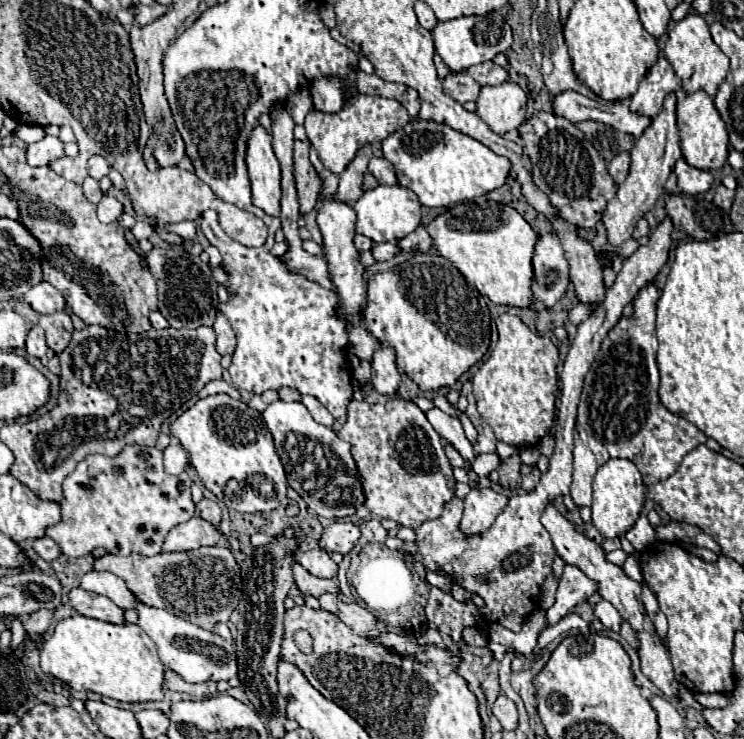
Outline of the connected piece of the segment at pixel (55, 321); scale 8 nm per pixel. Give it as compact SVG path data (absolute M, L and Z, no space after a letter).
M52 313L52 315L40 315L40 327L46 331L46 343L54 353L64 351L72 339L72 319L66 313Z

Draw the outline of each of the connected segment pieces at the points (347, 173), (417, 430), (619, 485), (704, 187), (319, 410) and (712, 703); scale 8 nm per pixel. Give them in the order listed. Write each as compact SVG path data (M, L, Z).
M364 145L356 157L348 163L348 167L344 169L344 173L340 175L340 183L338 183L338 199L346 201L346 203L354 203L358 201L358 197L362 195L362 177L366 173L368 161L372 159L372 145Z
M352 399L348 419L338 435L352 443L352 455L366 491L364 507L376 517L416 529L428 519L438 519L444 503L454 497L456 481L442 439L428 423L424 411L412 401L388 399L386 403L366 403Z
M610 459L604 463L596 477L594 477L594 499L592 499L592 523L600 531L600 535L606 541L612 541L620 535L626 535L626 531L636 523L642 505L646 501L646 487L642 483L640 471L636 465L628 459Z
M682 157L676 161L674 171L678 175L678 187L686 195L698 195L698 193L704 193L712 187L712 181L714 181L712 173L688 165Z
M304 395L304 405L306 405L306 409L312 413L312 417L314 417L318 423L322 423L322 425L326 425L326 427L332 427L334 417L328 413L328 409L326 409L316 397Z
M694 693L694 699L696 699L702 707L724 709L724 707L728 705L726 695L722 695L722 693Z

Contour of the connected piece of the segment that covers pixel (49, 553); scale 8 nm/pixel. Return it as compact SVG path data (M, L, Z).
M50 537L36 539L36 541L32 543L32 547L34 547L34 551L36 551L42 559L46 559L46 561L54 561L54 559L58 559L58 557L62 555L60 545L58 545L54 539L50 539Z

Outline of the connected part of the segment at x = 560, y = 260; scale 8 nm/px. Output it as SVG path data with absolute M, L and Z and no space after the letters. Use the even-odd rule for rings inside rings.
M550 233L538 239L532 257L534 277L532 277L532 295L534 301L530 309L544 311L550 309L564 293L568 285L568 261L560 239Z

